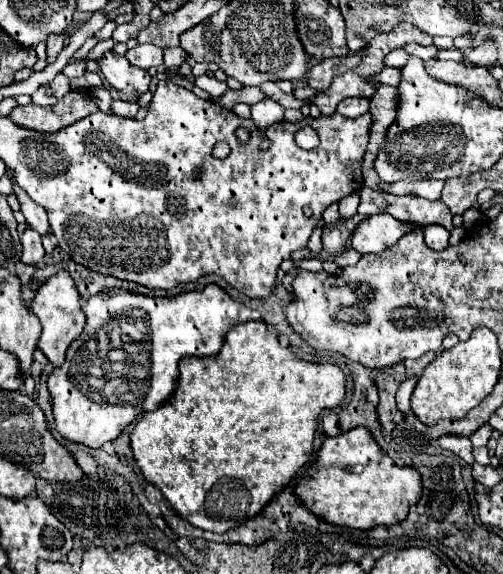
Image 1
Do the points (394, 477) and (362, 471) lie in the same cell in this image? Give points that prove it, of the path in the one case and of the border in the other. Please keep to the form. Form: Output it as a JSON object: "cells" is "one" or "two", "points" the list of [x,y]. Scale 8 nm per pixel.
{"cells":"one","points":[[380,483]]}

